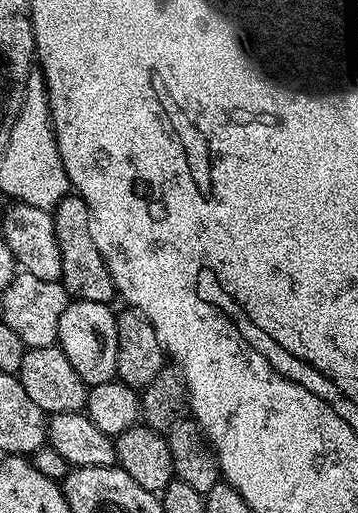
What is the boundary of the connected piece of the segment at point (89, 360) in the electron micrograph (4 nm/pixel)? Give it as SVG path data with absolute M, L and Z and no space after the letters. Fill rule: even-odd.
M68 301L59 320L58 346L63 349L69 364L81 376L86 386L105 384L116 377L117 352L119 351L119 329L115 323L116 311L105 302Z

